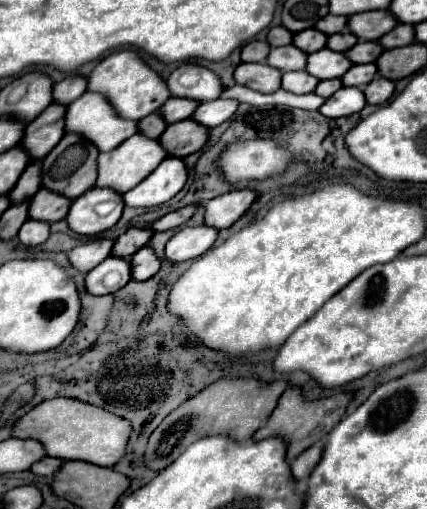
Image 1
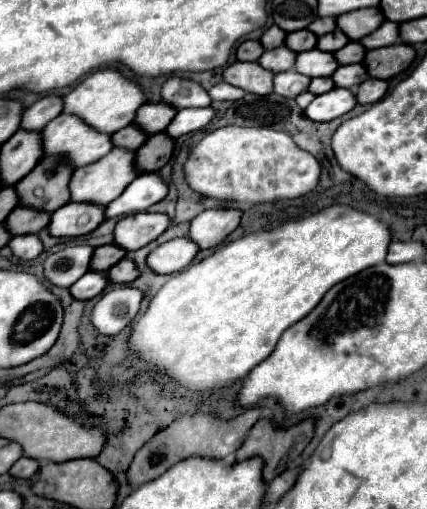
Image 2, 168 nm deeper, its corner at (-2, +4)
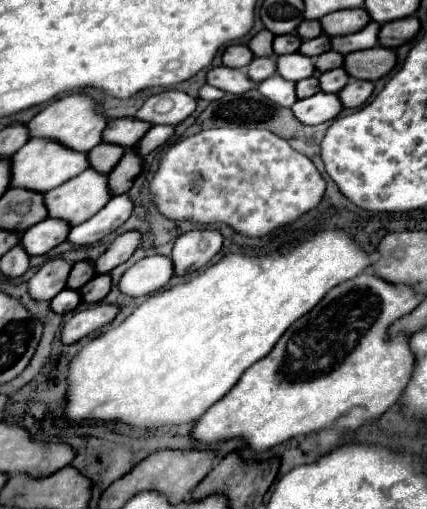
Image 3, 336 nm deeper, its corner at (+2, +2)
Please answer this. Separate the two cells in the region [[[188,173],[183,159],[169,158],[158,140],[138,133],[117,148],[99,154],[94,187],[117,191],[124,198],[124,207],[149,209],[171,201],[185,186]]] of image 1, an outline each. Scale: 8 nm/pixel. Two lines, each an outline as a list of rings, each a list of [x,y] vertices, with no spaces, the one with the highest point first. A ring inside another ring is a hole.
[[[139,133],[133,134],[133,137],[127,138],[117,148],[99,154],[97,157],[97,179],[94,187],[114,190],[123,195],[142,182],[166,157],[168,155],[158,140],[146,138]]]
[[[166,157],[142,182],[122,195],[124,207],[149,209],[165,205],[185,186],[188,173],[183,159]]]

